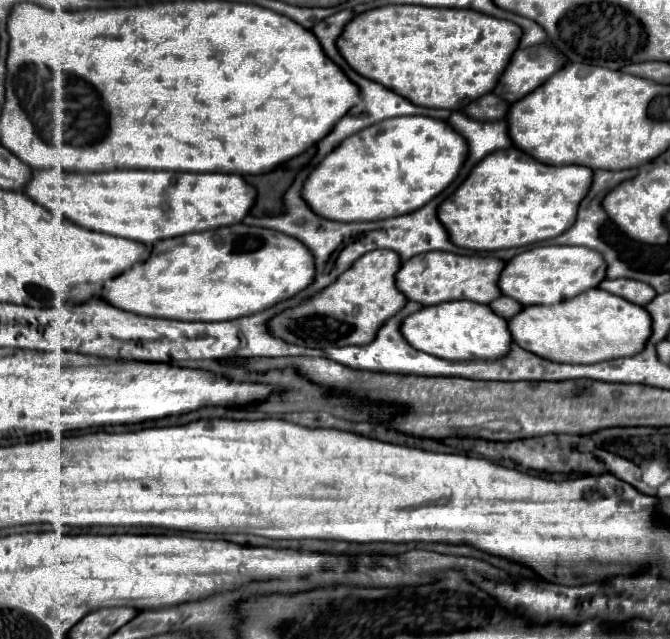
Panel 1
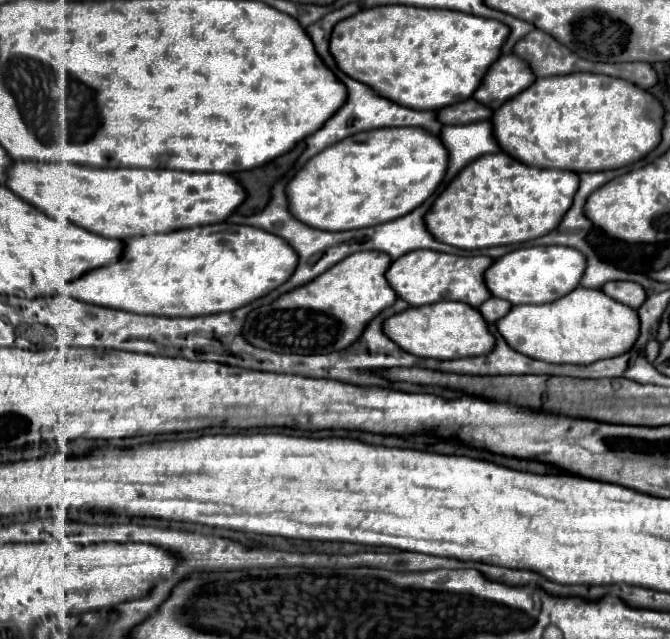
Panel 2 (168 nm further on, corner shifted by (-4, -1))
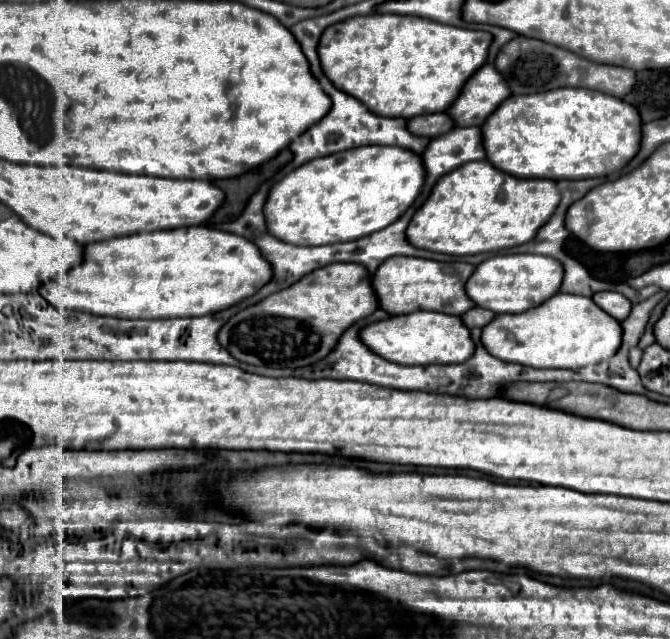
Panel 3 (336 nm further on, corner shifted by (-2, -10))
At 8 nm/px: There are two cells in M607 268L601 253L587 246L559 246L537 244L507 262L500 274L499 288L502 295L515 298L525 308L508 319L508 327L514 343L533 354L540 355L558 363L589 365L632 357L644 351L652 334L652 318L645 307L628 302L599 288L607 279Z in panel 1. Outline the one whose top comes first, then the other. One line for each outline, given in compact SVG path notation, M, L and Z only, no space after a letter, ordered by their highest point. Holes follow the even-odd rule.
M537 244L507 262L500 274L499 288L502 295L515 298L524 307L558 304L599 287L607 279L607 268L601 253L587 246Z
M599 287L552 305L531 305L508 319L514 343L558 363L589 365L632 357L644 351L652 334L652 318L645 307Z

